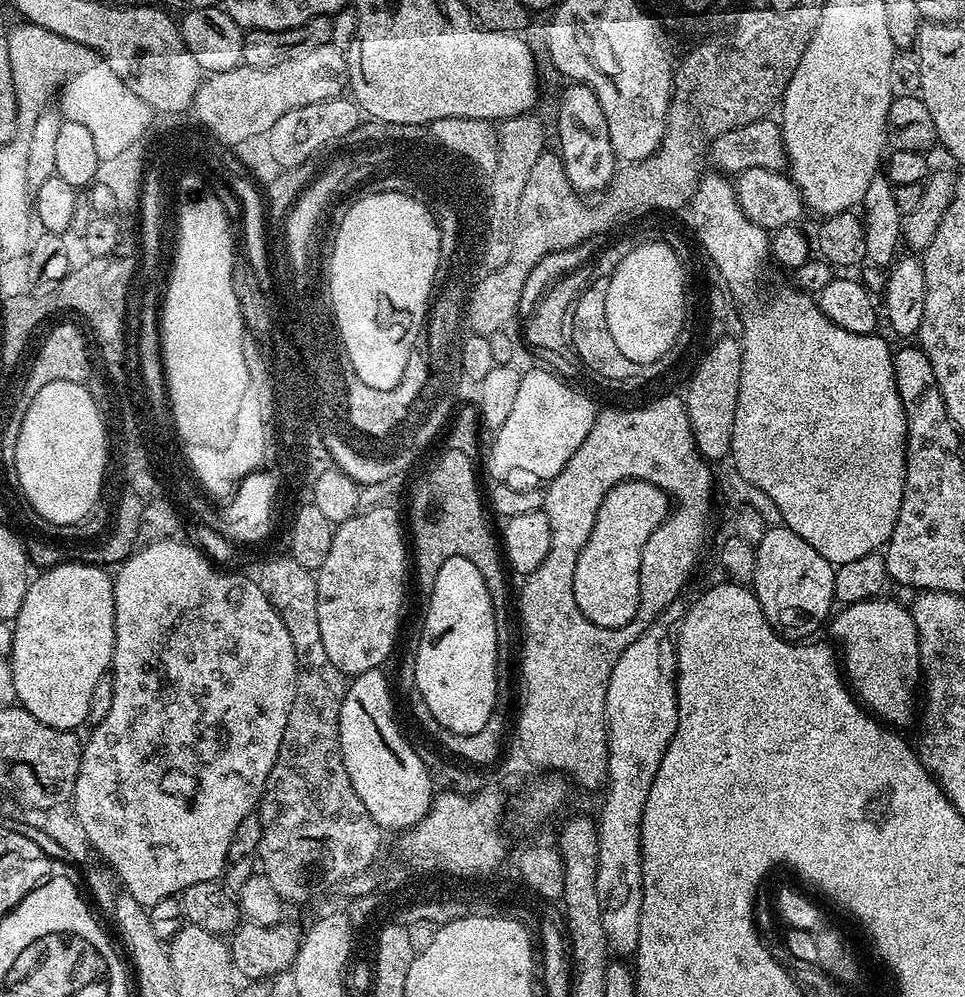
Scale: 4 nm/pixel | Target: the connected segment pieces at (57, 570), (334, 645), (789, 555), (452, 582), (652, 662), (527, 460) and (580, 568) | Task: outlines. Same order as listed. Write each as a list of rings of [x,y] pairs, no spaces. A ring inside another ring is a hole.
[[[80,562],[80,564],[57,563],[55,566],[41,571],[40,577],[33,579],[26,590],[26,598],[22,598],[22,606],[18,610],[12,624],[14,642],[10,663],[14,670],[14,690],[19,707],[25,708],[38,722],[46,722],[46,726],[55,728],[79,729],[80,723],[88,720],[90,710],[90,694],[94,694],[94,686],[98,678],[102,678],[111,669],[112,651],[116,627],[114,626],[114,583],[103,567]]]
[[[385,506],[368,508],[359,511],[346,522],[335,525],[330,551],[326,554],[326,562],[322,562],[320,568],[315,569],[316,585],[318,586],[318,630],[322,630],[322,646],[326,649],[326,654],[330,657],[330,662],[337,666],[340,672],[346,676],[353,676],[358,673],[365,673],[366,670],[376,669],[384,666],[384,662],[389,658],[396,635],[400,632],[400,615],[404,612],[404,579],[410,576],[410,552],[406,547],[406,528],[400,525],[400,516],[395,512],[395,507]]]
[[[783,526],[765,527],[762,540],[754,545],[756,549],[756,565],[754,566],[754,578],[751,589],[756,594],[756,600],[762,606],[762,614],[770,621],[773,629],[784,634],[791,634],[796,638],[808,638],[811,632],[816,632],[820,627],[829,623],[834,612],[835,574],[836,568],[806,538],[798,538],[794,530]]]
[[[450,558],[442,562],[442,570],[438,570],[438,578],[434,578],[432,593],[426,597],[426,604],[428,609],[424,612],[420,641],[414,648],[415,691],[420,693],[443,731],[478,734],[478,730],[490,722],[496,701],[496,624],[486,582],[469,558]]]
[[[653,622],[645,627],[644,633],[626,650],[622,650],[622,658],[614,662],[614,670],[610,670],[610,682],[606,686],[606,718],[608,719],[608,778],[603,789],[604,805],[600,808],[600,820],[595,821],[596,837],[598,838],[598,874],[596,875],[596,889],[598,890],[598,910],[602,910],[602,930],[606,930],[609,949],[613,953],[635,953],[638,946],[638,930],[642,930],[642,858],[640,857],[640,827],[642,814],[646,810],[646,798],[650,798],[650,786],[654,786],[654,774],[658,774],[658,766],[662,766],[662,758],[674,738],[674,730],[678,730],[678,698],[676,697],[676,642],[673,633],[661,622]]]
[[[541,370],[537,375],[524,374],[520,377],[518,395],[514,398],[514,407],[510,409],[510,415],[506,422],[495,429],[496,441],[492,444],[492,453],[488,456],[488,472],[496,482],[507,481],[510,475],[516,472],[525,472],[528,476],[538,476],[542,482],[547,482],[556,477],[570,462],[574,450],[586,442],[590,434],[590,426],[594,426],[596,421],[597,405],[592,405],[592,400],[588,396],[583,396],[580,392],[575,392],[568,384],[563,384],[554,373],[548,370]]]
[[[624,480],[611,488],[597,505],[596,522],[574,568],[574,598],[590,622],[604,629],[618,629],[636,619],[641,596],[642,550],[662,521],[667,520],[672,502],[668,493],[645,480]]]

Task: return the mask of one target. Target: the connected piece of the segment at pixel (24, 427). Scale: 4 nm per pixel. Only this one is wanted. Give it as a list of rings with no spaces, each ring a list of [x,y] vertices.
[[[50,382],[50,386],[42,386],[34,398],[27,401],[28,409],[24,417],[20,416],[15,429],[17,440],[16,476],[20,483],[23,499],[48,524],[55,526],[59,521],[76,520],[82,516],[88,518],[88,506],[96,496],[97,484],[100,482],[100,467],[104,461],[103,432],[100,426],[103,419],[95,405],[94,398],[87,389],[74,382]]]

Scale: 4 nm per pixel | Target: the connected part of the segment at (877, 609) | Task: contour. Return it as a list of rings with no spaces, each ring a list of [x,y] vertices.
[[[884,599],[843,605],[831,617],[831,639],[838,645],[842,672],[856,699],[883,723],[901,726],[912,716],[916,688],[918,692],[922,680],[918,630],[911,611],[905,605],[903,608],[896,600]]]

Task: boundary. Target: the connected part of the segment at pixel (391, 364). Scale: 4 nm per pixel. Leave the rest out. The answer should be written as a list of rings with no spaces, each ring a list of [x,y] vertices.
[[[372,192],[369,196],[361,195],[349,206],[346,218],[338,227],[338,241],[334,243],[334,254],[329,258],[330,264],[330,293],[333,298],[332,314],[335,317],[335,327],[337,328],[339,339],[344,345],[345,352],[353,364],[354,370],[359,378],[366,382],[366,386],[372,386],[374,390],[394,390],[402,382],[402,374],[406,370],[406,358],[417,347],[419,332],[426,328],[426,317],[430,312],[430,299],[428,295],[432,292],[432,284],[437,283],[436,271],[438,265],[438,238],[432,232],[430,218],[433,213],[423,208],[412,196],[407,196],[404,192]]]

